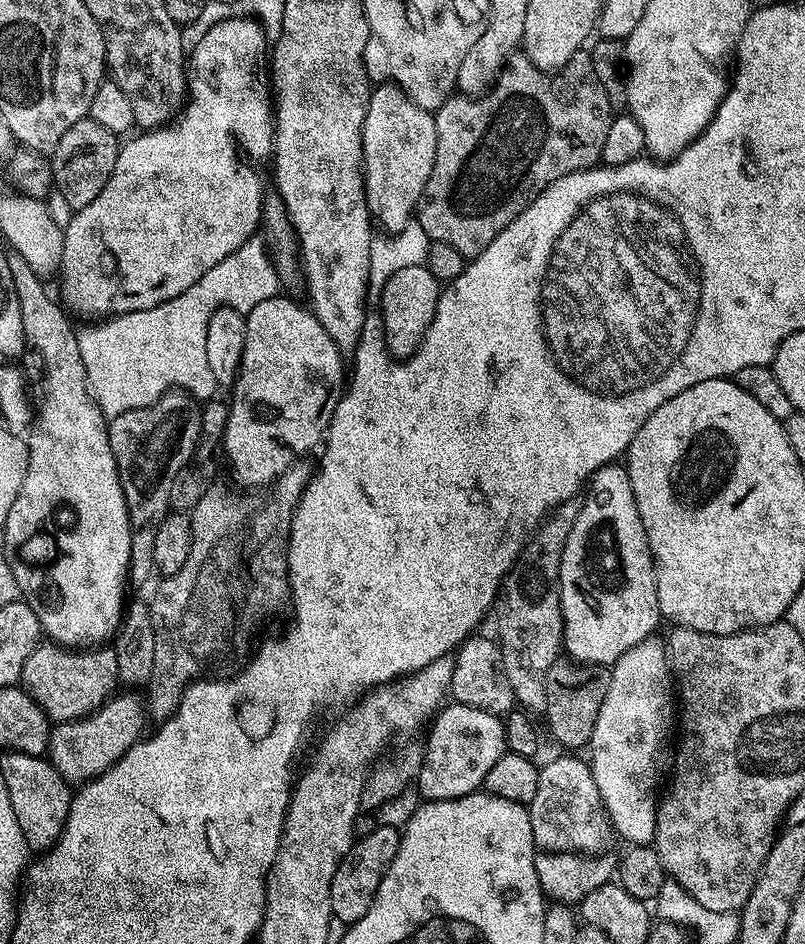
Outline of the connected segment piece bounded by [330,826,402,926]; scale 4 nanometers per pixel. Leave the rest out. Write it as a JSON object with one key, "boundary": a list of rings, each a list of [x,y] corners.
{"boundary":[[[382,826],[372,832],[364,832],[357,839],[346,858],[342,858],[338,870],[334,870],[334,882],[330,882],[330,910],[333,917],[347,926],[366,918],[366,910],[370,910],[378,894],[378,886],[382,886],[382,878],[398,854],[401,835],[400,828]]]}

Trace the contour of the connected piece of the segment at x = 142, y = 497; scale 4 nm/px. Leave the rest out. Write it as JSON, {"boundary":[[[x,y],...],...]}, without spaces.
{"boundary":[[[173,390],[162,394],[158,402],[138,410],[126,410],[126,414],[118,414],[108,420],[108,437],[110,450],[114,454],[114,462],[118,466],[118,474],[122,482],[122,490],[128,507],[128,517],[132,527],[130,542],[130,566],[128,579],[134,585],[144,584],[148,575],[154,572],[154,537],[158,534],[158,526],[164,521],[169,511],[170,490],[174,482],[180,479],[180,473],[192,462],[196,454],[196,446],[200,443],[200,410],[201,405],[183,390]]]}

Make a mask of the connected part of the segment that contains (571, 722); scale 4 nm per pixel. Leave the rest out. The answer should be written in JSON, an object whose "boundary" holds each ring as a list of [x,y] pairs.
{"boundary":[[[568,658],[557,659],[554,666],[550,666],[546,678],[546,702],[543,715],[548,716],[548,724],[552,727],[552,736],[561,744],[564,750],[580,750],[583,746],[591,745],[594,734],[594,722],[598,722],[598,710],[606,698],[606,690],[612,681],[612,673],[604,666],[585,666],[577,664]]]}

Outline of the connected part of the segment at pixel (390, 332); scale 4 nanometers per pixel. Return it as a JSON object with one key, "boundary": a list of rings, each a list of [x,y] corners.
{"boundary":[[[427,263],[406,266],[403,270],[390,274],[378,301],[378,307],[380,307],[378,320],[382,325],[384,347],[393,358],[415,354],[434,318],[441,291],[441,281],[436,280],[434,274],[430,274]]]}

